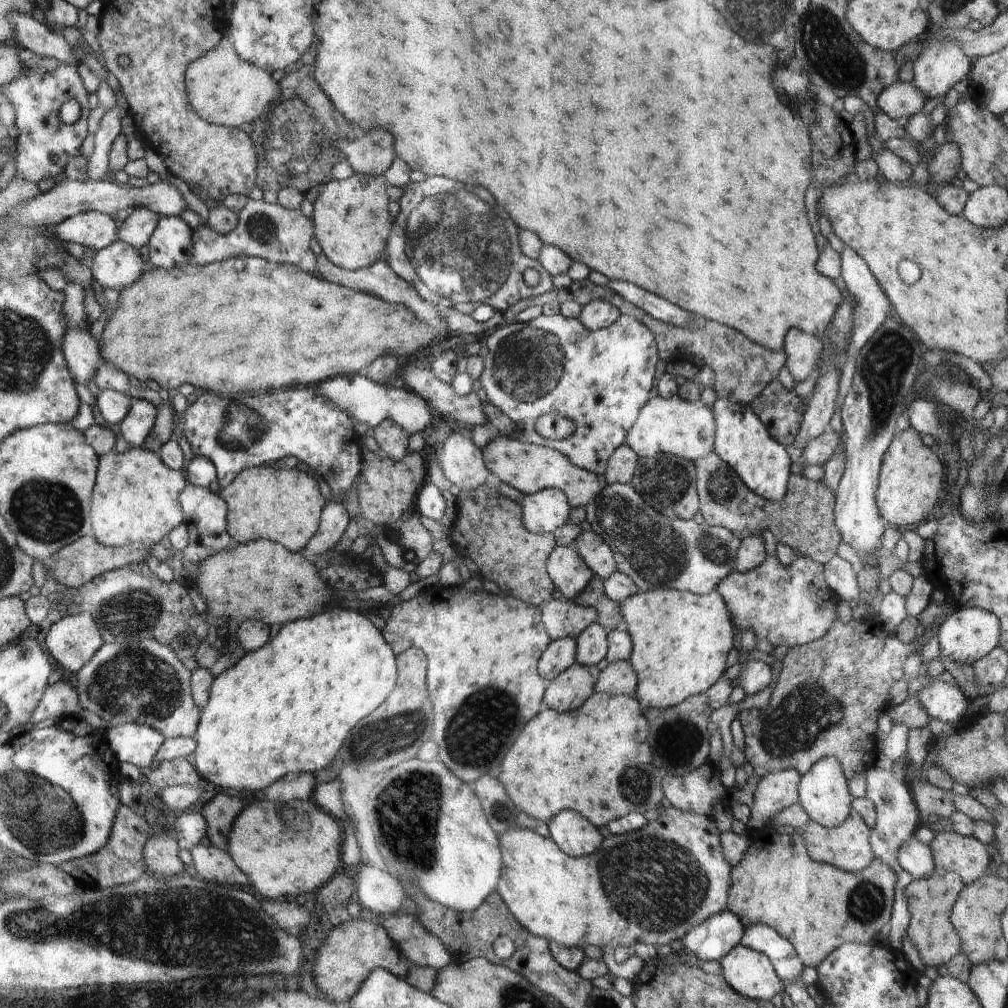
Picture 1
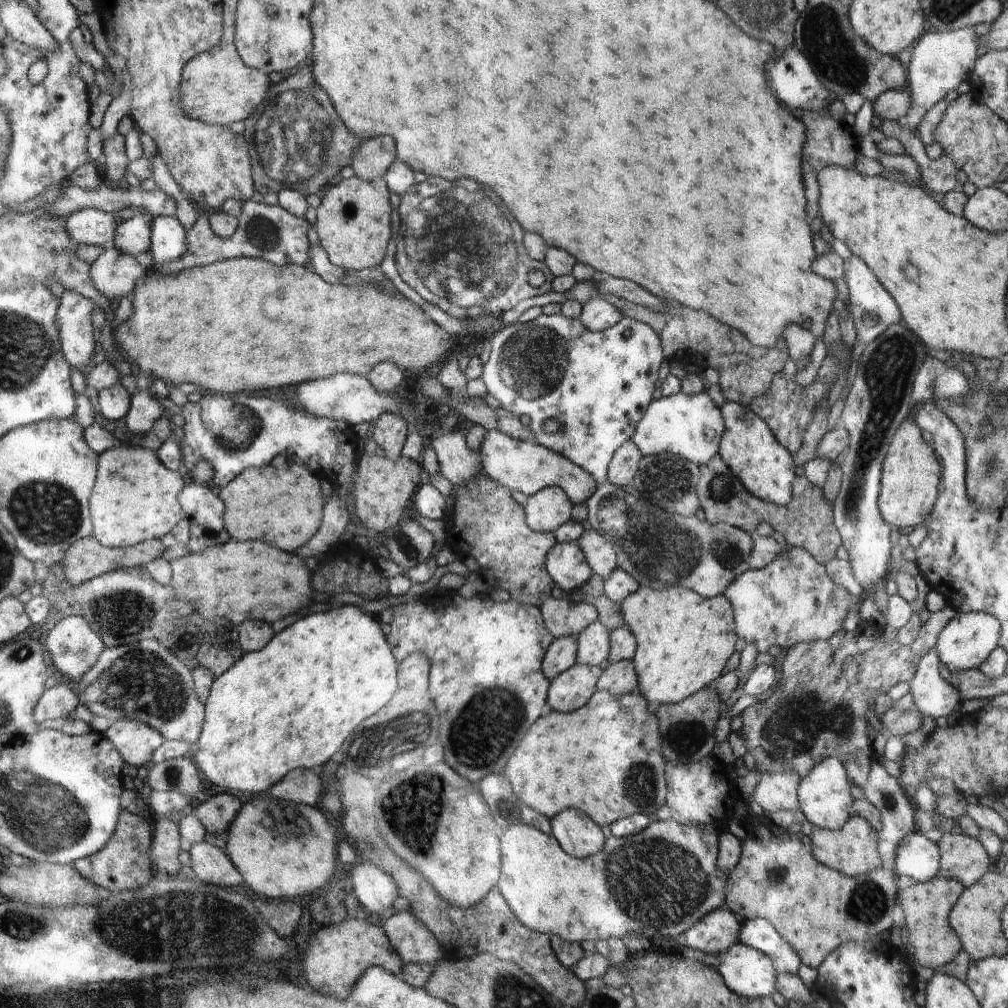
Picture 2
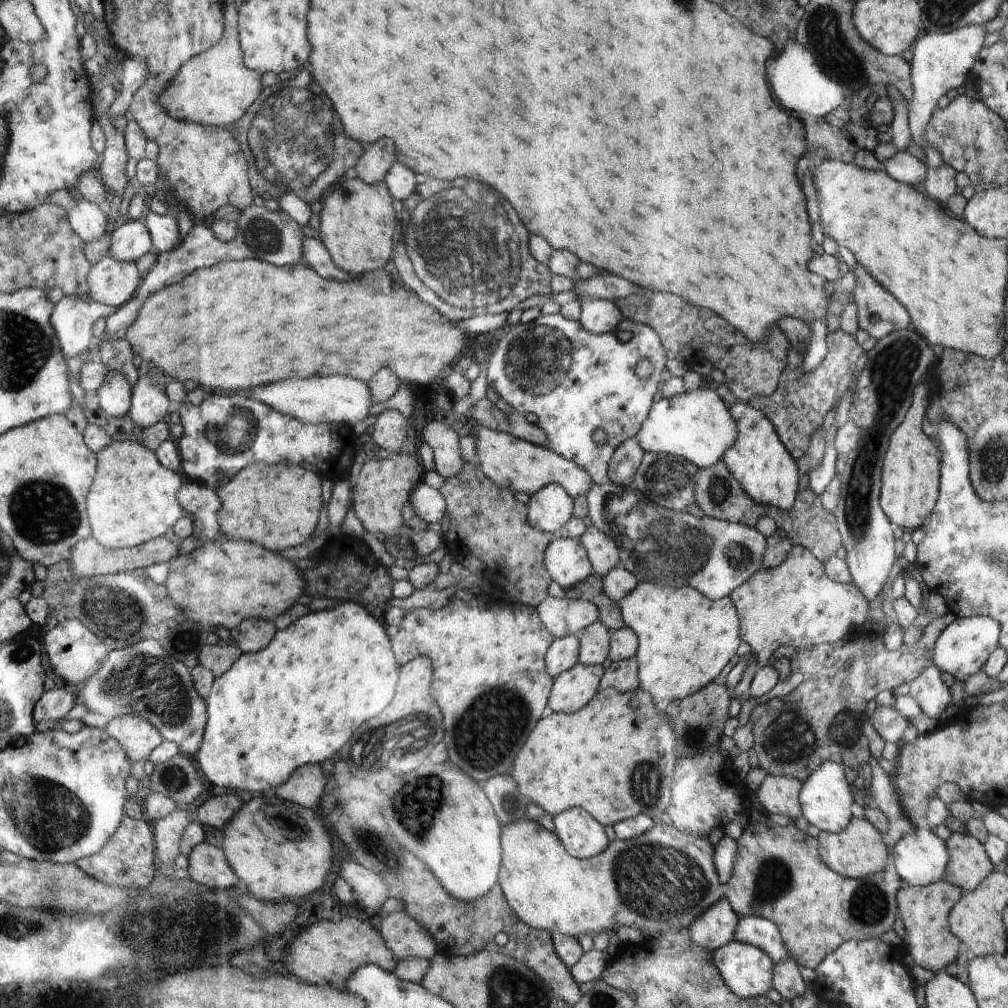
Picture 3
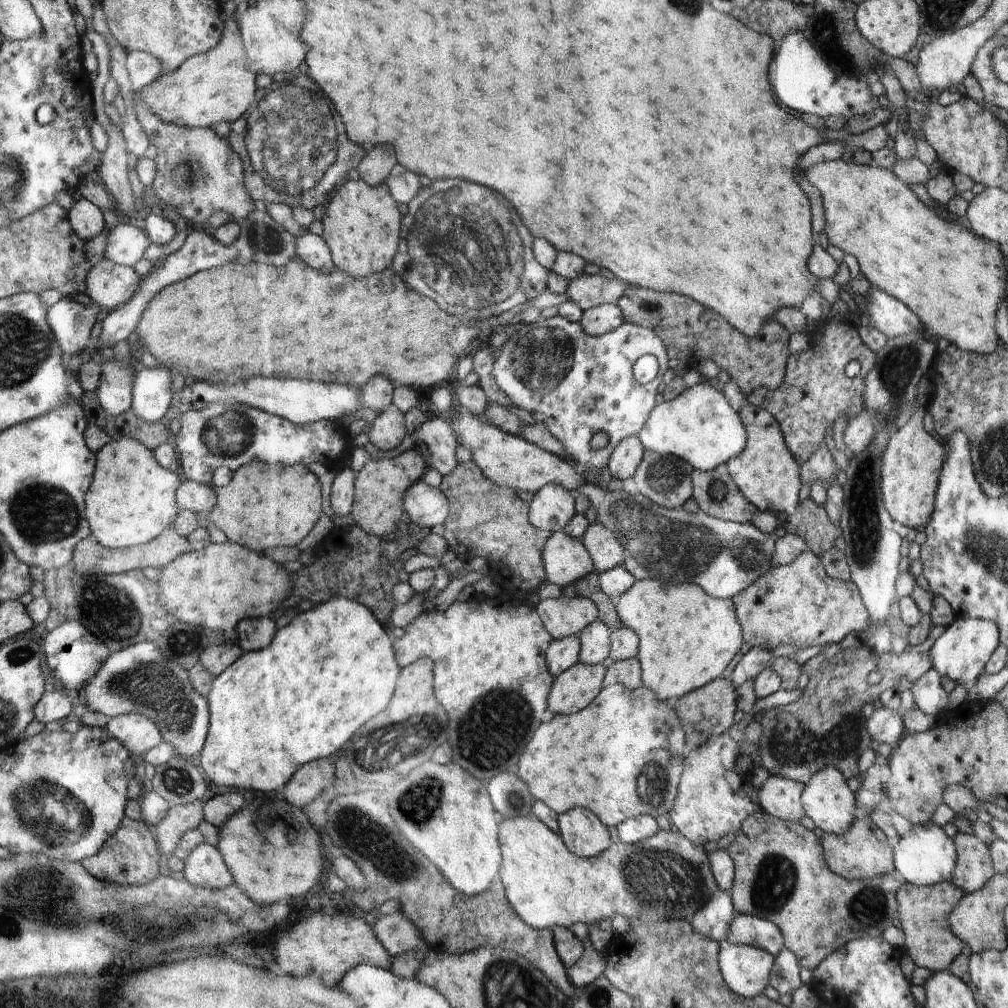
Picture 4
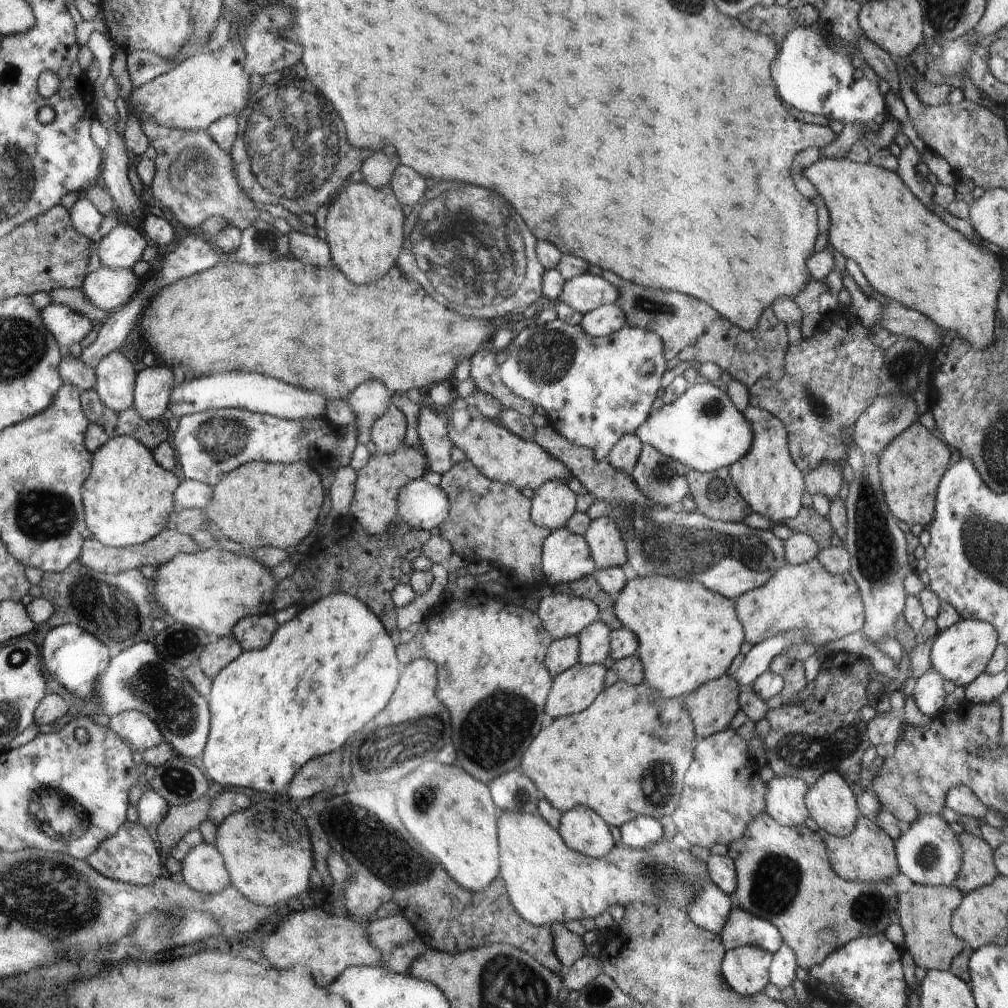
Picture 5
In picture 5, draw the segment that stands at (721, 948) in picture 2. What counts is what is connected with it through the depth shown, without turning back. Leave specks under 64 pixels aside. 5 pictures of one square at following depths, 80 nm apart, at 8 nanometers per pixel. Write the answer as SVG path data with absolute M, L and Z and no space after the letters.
M708 881L686 911L696 926L718 935L722 934L723 926L734 907L734 898L720 890L712 881Z

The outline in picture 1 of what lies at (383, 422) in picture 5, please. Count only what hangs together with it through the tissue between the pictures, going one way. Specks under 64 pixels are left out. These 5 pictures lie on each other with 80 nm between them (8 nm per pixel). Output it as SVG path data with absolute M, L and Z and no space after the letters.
M394 419L381 421L370 433L390 458L401 461L407 456L409 434Z

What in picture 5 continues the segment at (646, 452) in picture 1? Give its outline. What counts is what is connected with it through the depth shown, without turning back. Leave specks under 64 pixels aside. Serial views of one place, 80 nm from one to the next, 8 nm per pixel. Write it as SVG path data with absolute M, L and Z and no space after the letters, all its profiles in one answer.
M695 382L674 402L652 413L635 433L643 444L651 444L662 454L701 473L730 468L747 456L752 449L755 434L748 418L735 406L722 388L709 382Z

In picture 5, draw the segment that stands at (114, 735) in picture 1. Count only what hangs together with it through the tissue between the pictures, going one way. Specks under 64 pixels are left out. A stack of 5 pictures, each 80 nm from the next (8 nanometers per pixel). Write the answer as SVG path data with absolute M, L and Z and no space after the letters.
M129 710L112 715L107 726L126 739L139 755L144 749L159 745L163 739L159 725L144 711Z

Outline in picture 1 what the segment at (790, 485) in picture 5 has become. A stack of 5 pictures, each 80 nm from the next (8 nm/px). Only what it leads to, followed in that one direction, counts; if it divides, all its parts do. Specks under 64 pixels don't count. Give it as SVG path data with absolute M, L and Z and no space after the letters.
M716 399L712 406L717 422L714 451L743 479L743 483L757 495L771 501L782 501L786 484L790 482L790 457L768 430L762 419L751 409L726 399Z

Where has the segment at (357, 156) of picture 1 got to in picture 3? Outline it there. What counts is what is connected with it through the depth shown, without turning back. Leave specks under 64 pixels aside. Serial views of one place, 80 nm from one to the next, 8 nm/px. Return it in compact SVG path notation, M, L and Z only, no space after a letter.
M384 138L384 142L372 144L372 148L365 146L362 158L354 166L357 177L363 179L365 183L385 181L387 173L394 165L394 158L396 158L394 142L388 138Z

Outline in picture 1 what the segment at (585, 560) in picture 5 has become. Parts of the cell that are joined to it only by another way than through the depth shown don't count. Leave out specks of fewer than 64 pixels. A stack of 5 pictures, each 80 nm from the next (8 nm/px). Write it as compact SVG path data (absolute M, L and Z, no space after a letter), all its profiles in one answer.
M558 544L550 553L546 568L556 588L569 601L582 593L594 576L591 567L584 562L574 545L560 546Z

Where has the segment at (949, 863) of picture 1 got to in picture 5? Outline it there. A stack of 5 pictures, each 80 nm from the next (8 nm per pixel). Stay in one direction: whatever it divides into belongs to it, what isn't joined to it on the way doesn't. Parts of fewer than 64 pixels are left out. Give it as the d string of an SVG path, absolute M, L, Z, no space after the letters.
M964 831L959 834L964 850L963 868L957 879L959 890L965 894L992 882L999 875L993 849L982 838Z

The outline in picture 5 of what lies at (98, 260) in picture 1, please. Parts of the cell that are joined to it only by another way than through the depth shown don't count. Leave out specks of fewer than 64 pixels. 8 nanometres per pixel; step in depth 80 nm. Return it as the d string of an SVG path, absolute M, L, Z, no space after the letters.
M101 265L87 275L80 290L93 305L112 313L131 300L138 283L131 270Z

